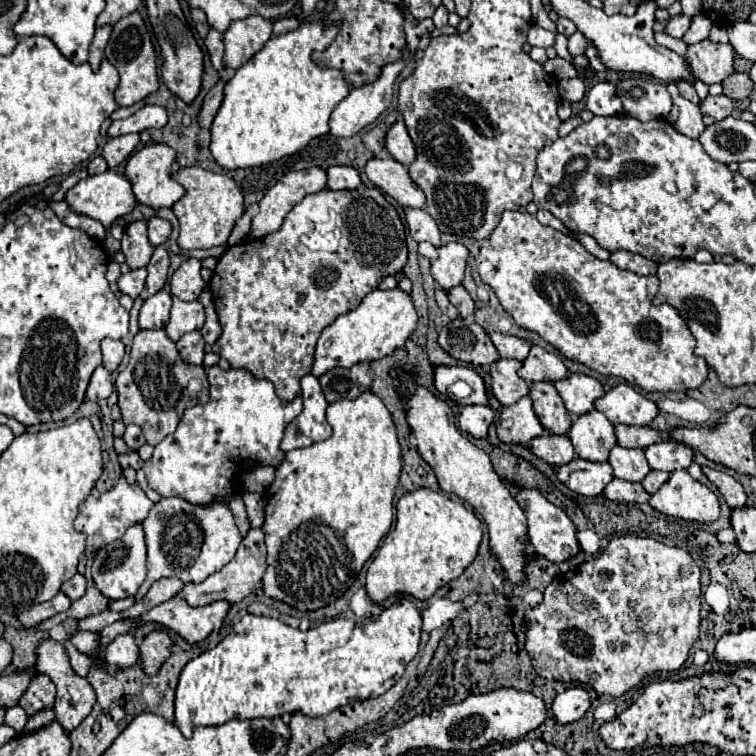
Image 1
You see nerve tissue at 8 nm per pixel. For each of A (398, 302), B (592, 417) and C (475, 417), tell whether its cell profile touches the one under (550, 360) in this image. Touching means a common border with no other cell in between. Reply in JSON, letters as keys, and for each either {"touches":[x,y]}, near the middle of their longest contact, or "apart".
{"A":"apart","B":"apart","C":"apart"}

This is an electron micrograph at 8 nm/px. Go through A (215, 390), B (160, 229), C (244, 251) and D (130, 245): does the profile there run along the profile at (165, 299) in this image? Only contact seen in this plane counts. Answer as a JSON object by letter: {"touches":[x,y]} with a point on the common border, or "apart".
{"A":"apart","B":"apart","C":"apart","D":"apart"}

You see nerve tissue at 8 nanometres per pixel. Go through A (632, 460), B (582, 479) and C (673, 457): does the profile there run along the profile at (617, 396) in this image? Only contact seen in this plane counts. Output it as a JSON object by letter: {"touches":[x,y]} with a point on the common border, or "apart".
{"A":"apart","B":"apart","C":"apart"}

